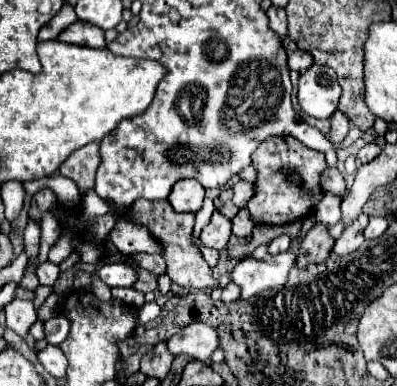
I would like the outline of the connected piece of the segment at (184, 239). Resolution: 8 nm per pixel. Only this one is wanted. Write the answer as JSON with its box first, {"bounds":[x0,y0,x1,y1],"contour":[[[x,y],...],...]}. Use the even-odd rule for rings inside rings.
{"bounds":[107,200,215,288],"contour":[[[135,200],[135,204],[131,204],[125,210],[117,210],[115,204],[107,202],[111,214],[115,214],[115,218],[123,218],[135,226],[145,226],[151,236],[161,244],[161,256],[165,258],[167,264],[167,276],[179,284],[179,286],[193,286],[193,288],[215,288],[215,280],[211,278],[211,266],[203,260],[201,250],[193,244],[193,226],[195,226],[195,214],[179,214],[171,208],[171,204],[167,200],[159,200],[159,202],[149,202],[149,200]]]}

